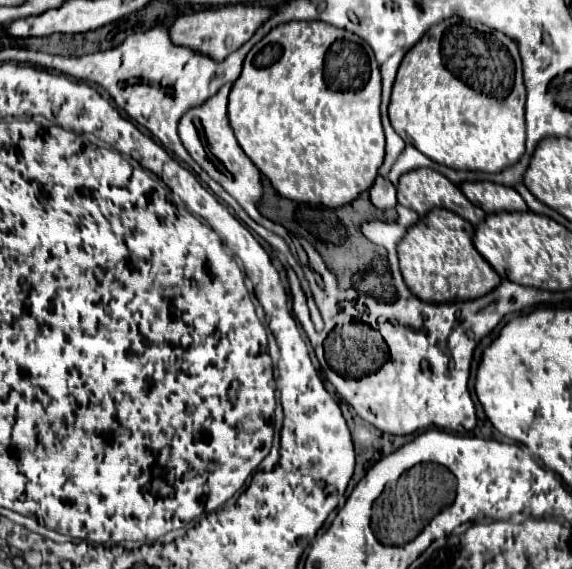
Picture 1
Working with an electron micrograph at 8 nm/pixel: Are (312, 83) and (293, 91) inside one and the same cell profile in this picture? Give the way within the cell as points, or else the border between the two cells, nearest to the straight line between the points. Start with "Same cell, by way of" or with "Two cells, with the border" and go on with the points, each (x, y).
Same cell, by way of (308, 91)

